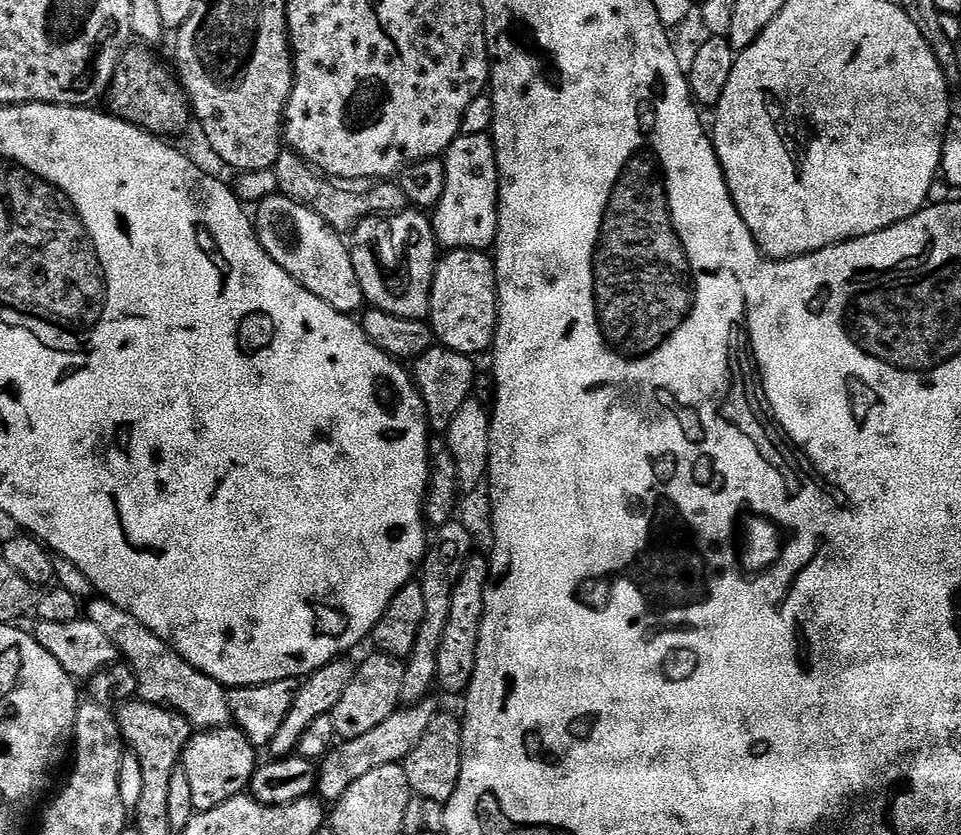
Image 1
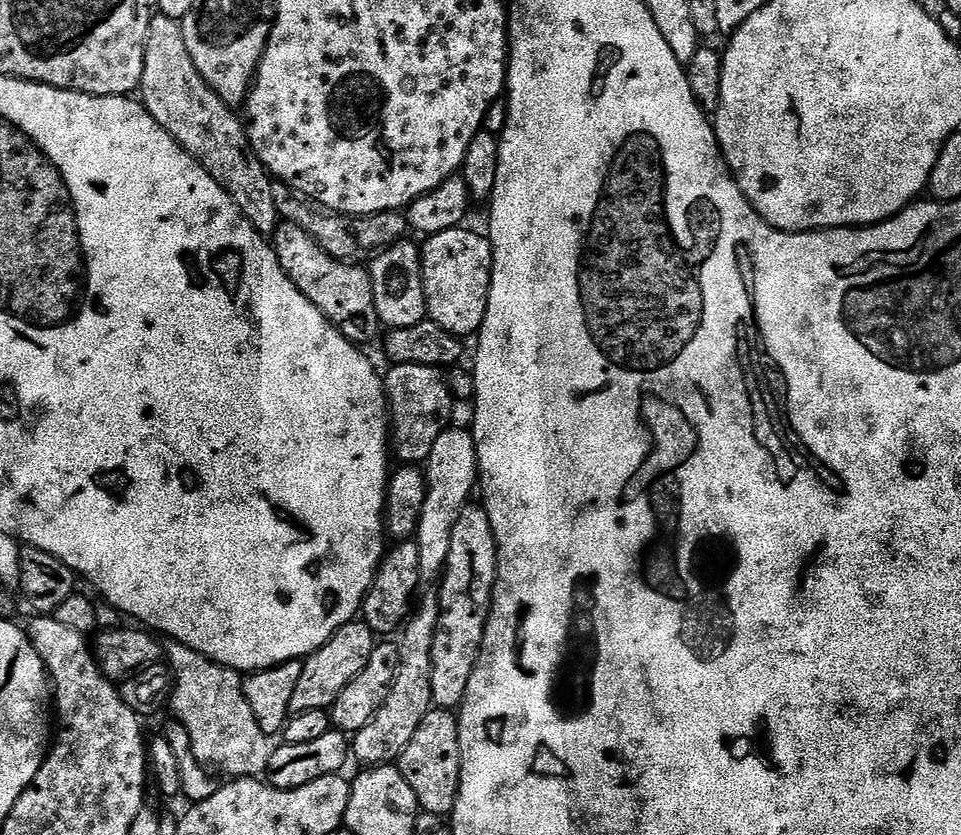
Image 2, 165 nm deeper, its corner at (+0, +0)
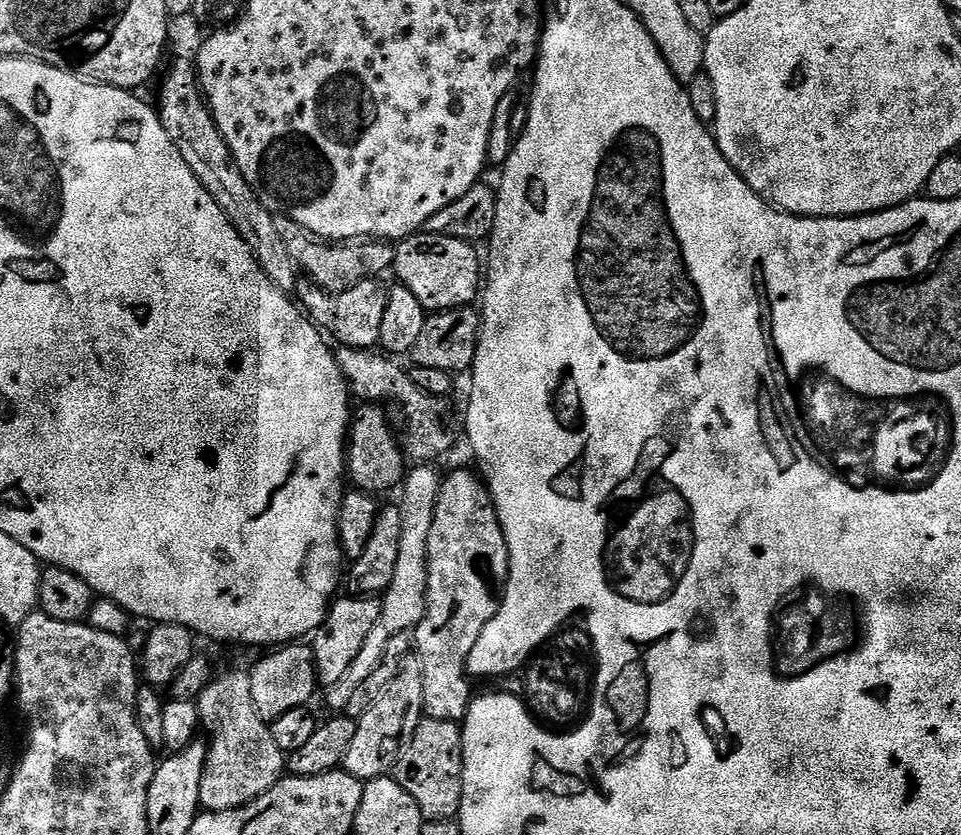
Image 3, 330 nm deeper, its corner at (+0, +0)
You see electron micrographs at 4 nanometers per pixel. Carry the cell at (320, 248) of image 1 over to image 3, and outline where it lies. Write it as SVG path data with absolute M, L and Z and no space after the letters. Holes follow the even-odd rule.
M300 278L296 282L294 296L298 301L299 307L306 313L308 319L320 329L321 333L327 334L333 341L336 339L337 341L335 343L337 345L346 348L372 350L380 342L380 327L382 326L382 318L386 314L386 302L388 301L388 288L385 285L380 285L380 283L381 281L379 279L373 278L358 282L358 286L354 286L345 292L327 292L325 288L319 288L311 280Z

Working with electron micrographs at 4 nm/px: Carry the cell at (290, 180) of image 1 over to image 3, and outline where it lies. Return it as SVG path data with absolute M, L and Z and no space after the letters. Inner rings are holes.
M274 215L274 227L286 245L286 251L295 262L297 269L313 284L325 288L327 292L345 292L358 282L383 277L383 272L393 267L396 262L395 247L386 240L346 240L333 242L323 240L318 234L306 230L306 226L298 226L289 216Z

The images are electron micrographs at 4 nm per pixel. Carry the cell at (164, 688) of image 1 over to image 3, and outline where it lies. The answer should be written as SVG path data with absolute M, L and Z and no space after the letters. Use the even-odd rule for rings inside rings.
M224 672L213 675L212 681L206 686L206 690L202 690L199 700L196 701L196 709L200 712L200 722L203 731L212 732L212 737L206 740L208 745L208 760L204 763L204 773L202 774L202 786L200 787L200 807L206 812L221 812L222 810L234 810L242 808L245 804L249 804L252 800L257 800L262 794L266 794L266 790L270 790L286 772L286 754L282 750L278 750L278 745L274 743L272 737L272 729L269 721L258 718L258 710L254 710L254 698L250 694L250 675L244 672Z

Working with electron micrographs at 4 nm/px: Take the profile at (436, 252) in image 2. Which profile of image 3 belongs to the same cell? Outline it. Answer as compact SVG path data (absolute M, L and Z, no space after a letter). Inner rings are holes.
M421 230L395 245L394 273L401 285L422 302L425 313L445 312L451 308L466 308L482 292L482 260L476 257L477 249L465 240L450 238Z

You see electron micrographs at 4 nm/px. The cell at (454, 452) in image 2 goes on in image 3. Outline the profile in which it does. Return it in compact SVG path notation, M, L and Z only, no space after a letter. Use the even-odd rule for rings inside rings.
M420 462L416 468L407 473L404 483L399 489L400 501L398 507L402 514L402 538L398 542L398 563L394 569L394 582L382 594L382 614L378 614L378 622L374 622L374 630L370 630L362 650L358 650L358 658L354 658L350 670L342 674L336 684L327 689L328 704L333 713L340 714L345 711L350 697L362 681L370 675L378 662L382 662L382 654L386 654L386 642L394 638L394 634L411 633L416 625L422 622L428 605L428 543L430 542L430 526L434 526L434 510L438 502L441 473L436 473L431 463Z

